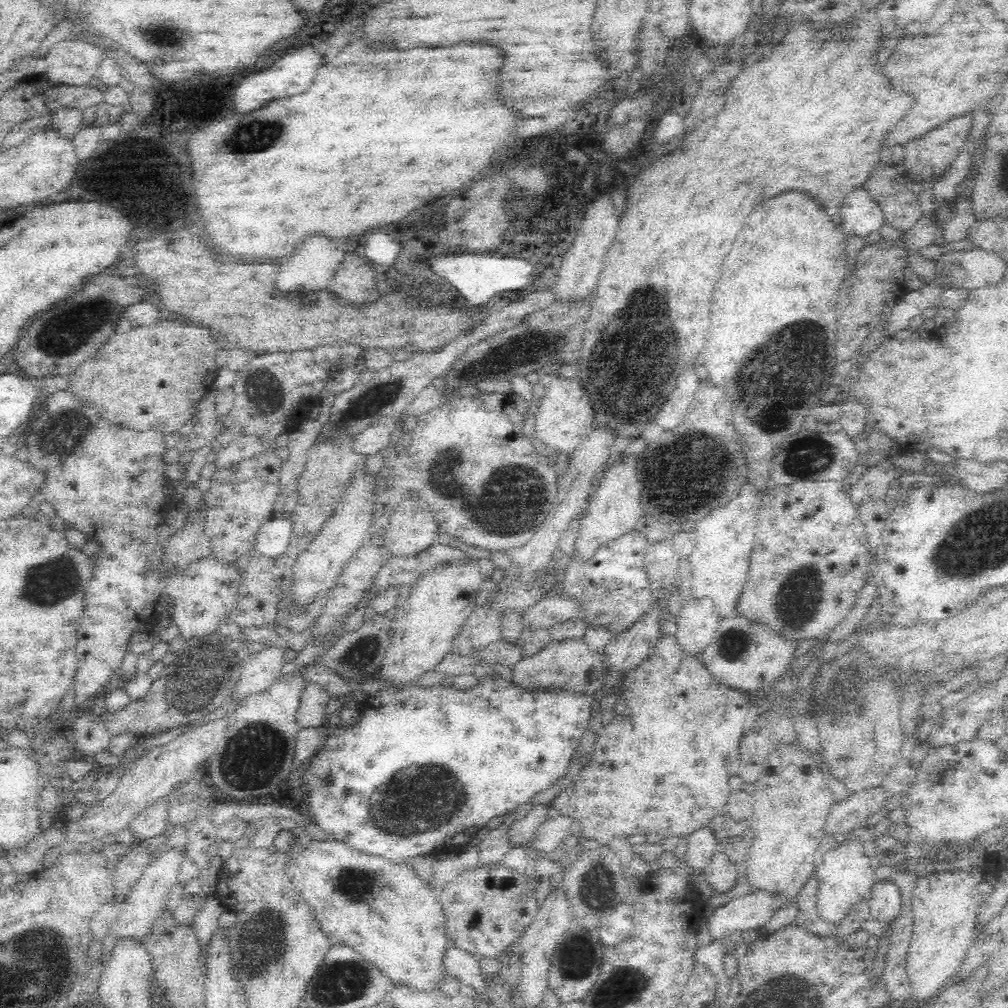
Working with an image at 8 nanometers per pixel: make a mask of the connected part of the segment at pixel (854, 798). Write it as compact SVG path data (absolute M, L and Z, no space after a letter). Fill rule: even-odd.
M881 787L851 794L846 800L832 805L825 834L831 840L835 834L846 835L863 824L864 820L884 807L888 795Z

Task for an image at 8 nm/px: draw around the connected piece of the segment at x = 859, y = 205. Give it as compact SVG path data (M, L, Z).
M858 188L854 194L850 194L840 210L840 218L844 226L850 230L842 228L838 230L845 237L868 236L872 231L878 231L885 221L880 207L868 197L863 188Z

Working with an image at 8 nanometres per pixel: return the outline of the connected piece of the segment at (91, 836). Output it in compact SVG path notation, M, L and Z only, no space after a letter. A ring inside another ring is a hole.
M224 720L220 724L206 724L186 734L180 734L178 738L160 748L152 748L152 752L138 760L130 761L122 772L120 783L107 797L93 798L80 820L61 825L64 840L59 846L53 846L58 847L59 856L79 852L78 847L86 842L101 840L106 834L117 835L126 829L137 814L153 801L166 796L174 784L182 783L182 780L194 776L196 768L218 750L218 744L224 740L224 732Z

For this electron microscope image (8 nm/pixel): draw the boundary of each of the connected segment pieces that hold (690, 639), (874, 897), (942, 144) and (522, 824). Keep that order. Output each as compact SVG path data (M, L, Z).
M692 600L678 612L674 647L682 654L698 654L712 642L720 620L710 600Z
M874 876L874 882L867 893L864 912L883 925L894 920L901 911L902 893L895 881Z
M972 111L965 114L966 116L958 116L946 121L952 122L952 124L940 124L940 128L924 134L922 138L916 138L916 140L912 140L912 142L908 142L904 146L904 158L906 158L904 162L906 162L906 166L902 164L900 168L906 168L906 173L911 176L912 180L929 181L933 178L937 180L943 174L943 171L953 163L960 148L964 147L964 144L968 142L970 128L972 128Z
M534 805L526 816L510 823L506 828L506 839L508 839L510 850L528 843L533 838L537 828L552 813L545 805Z

